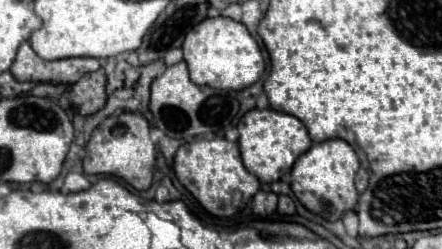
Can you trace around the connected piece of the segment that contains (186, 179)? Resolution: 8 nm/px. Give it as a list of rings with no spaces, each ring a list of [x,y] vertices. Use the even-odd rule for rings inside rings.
[[[224,137],[216,139],[194,139],[184,143],[174,155],[174,173],[178,181],[198,199],[198,203],[216,217],[232,217],[254,197],[260,189],[258,177],[246,171],[240,159],[238,143]]]

